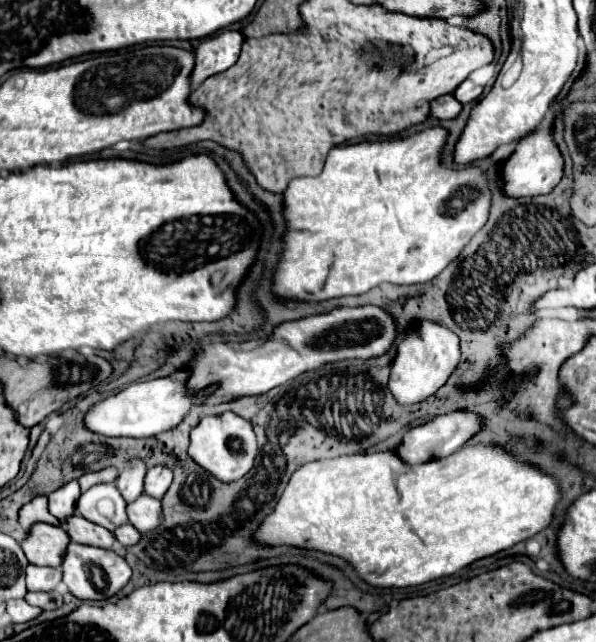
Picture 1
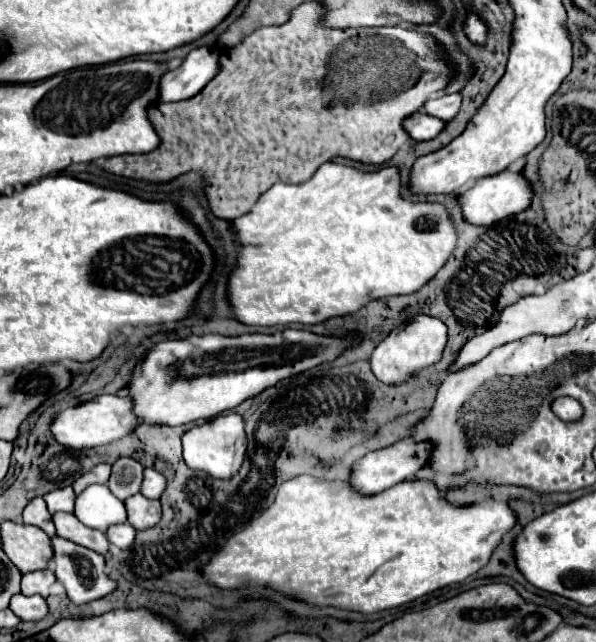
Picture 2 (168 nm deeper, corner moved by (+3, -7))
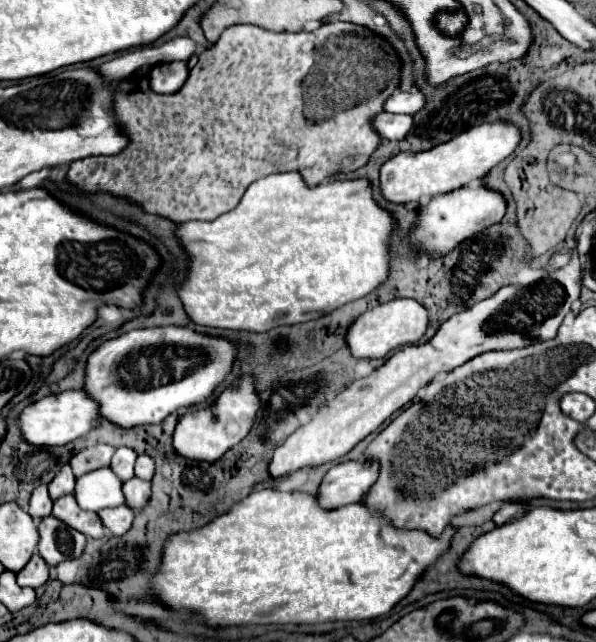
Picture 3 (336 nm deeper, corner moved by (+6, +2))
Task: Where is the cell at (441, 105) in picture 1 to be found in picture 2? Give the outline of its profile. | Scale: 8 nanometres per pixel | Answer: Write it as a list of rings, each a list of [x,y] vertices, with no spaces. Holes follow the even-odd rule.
[[[415,112],[403,120],[403,128],[407,130],[409,138],[415,142],[425,142],[425,140],[435,138],[443,130],[443,126],[445,126],[443,120],[439,120],[435,116],[421,114],[421,112]]]

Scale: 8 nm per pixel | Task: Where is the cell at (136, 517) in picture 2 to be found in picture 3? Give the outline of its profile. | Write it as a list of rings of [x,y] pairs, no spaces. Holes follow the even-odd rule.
[[[134,477],[124,483],[122,491],[126,497],[126,505],[132,511],[142,511],[148,505],[148,499],[150,499],[150,483],[148,481],[140,481],[138,477]]]

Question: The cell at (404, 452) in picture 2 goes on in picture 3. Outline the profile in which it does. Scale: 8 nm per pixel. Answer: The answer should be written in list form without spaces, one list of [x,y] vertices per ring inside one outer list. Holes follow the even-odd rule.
[[[358,459],[334,465],[322,479],[322,485],[316,493],[320,505],[324,509],[332,509],[348,505],[352,501],[360,501],[376,483],[378,473],[380,465],[376,465],[376,461],[372,459]]]

